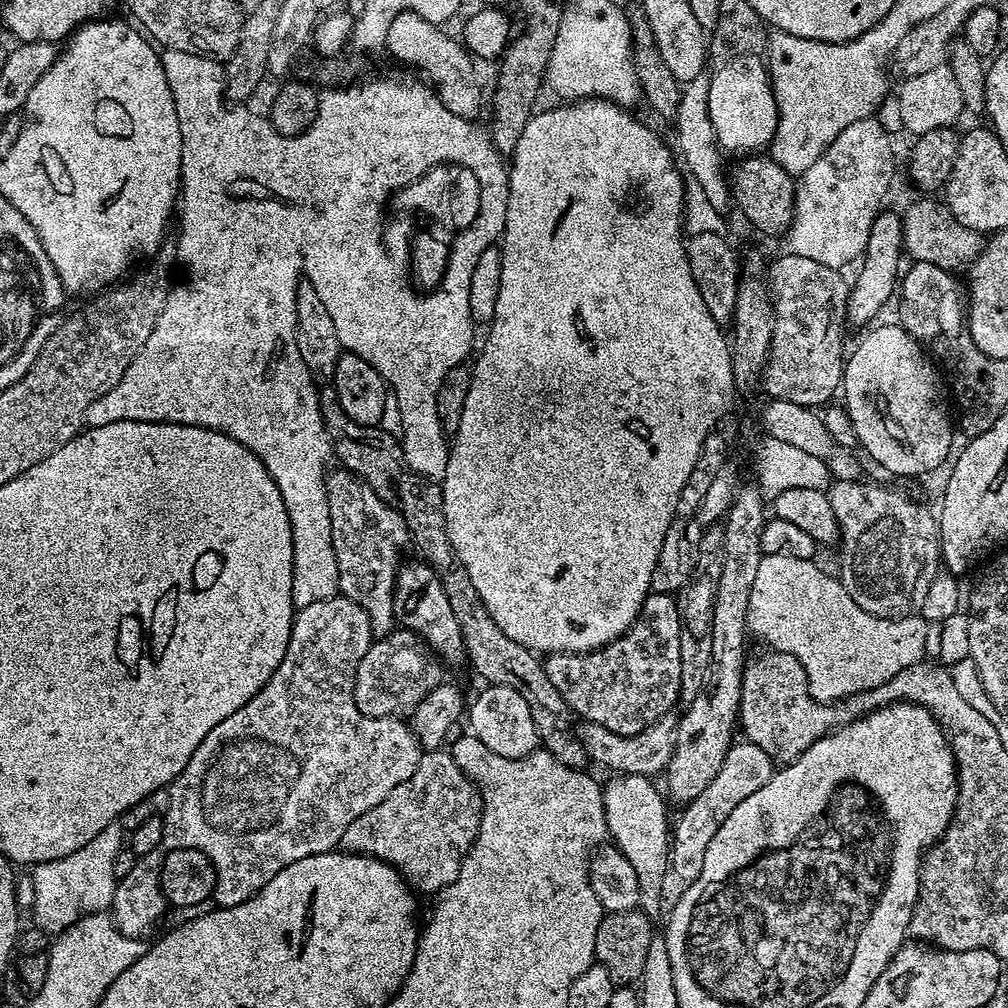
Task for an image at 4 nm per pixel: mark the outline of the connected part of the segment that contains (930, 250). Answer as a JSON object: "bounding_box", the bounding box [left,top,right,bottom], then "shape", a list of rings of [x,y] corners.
{"bounding_box":[902,198,986,270],"shape":[[[924,198],[917,204],[912,204],[902,212],[904,239],[903,251],[909,256],[912,255],[913,261],[934,262],[934,266],[942,266],[949,270],[963,269],[971,265],[973,260],[980,257],[980,252],[986,243],[985,237],[979,232],[970,230],[954,218],[954,214],[948,209],[947,203],[941,202],[936,198]]]}

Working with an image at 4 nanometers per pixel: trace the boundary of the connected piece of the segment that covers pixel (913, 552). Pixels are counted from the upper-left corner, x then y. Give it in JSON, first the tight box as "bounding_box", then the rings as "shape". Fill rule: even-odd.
{"bounding_box":[826,480,941,620],"shape":[[[836,480],[835,483],[827,489],[826,495],[830,506],[834,510],[834,518],[840,527],[840,534],[838,537],[838,549],[840,548],[840,572],[838,571],[838,579],[840,584],[846,590],[846,594],[850,594],[850,598],[854,598],[854,602],[862,610],[866,610],[866,614],[877,616],[879,620],[901,620],[907,616],[913,615],[913,606],[919,606],[924,603],[928,588],[932,585],[933,580],[937,579],[938,572],[936,567],[940,568],[941,550],[940,550],[940,530],[938,527],[937,517],[934,512],[927,508],[924,504],[919,504],[916,500],[911,500],[904,492],[895,492],[892,488],[887,488],[884,484],[862,484],[863,482],[857,481],[842,481]],[[904,592],[904,600],[908,604],[896,604],[900,600],[900,595]]]}

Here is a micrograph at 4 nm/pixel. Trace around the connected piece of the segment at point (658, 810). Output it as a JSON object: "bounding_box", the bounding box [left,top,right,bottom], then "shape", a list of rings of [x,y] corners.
{"bounding_box":[603,774,670,915],"shape":[[[618,774],[608,784],[603,787],[603,808],[606,814],[608,836],[613,839],[615,849],[630,862],[640,890],[640,903],[643,911],[647,915],[653,913],[658,908],[660,892],[664,886],[664,876],[669,871],[669,843],[670,843],[670,820],[666,818],[666,800],[663,793],[653,785],[655,784],[649,777],[640,775]]]}

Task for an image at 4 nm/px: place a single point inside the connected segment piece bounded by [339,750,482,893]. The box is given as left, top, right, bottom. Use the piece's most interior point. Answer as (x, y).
(424, 828)

